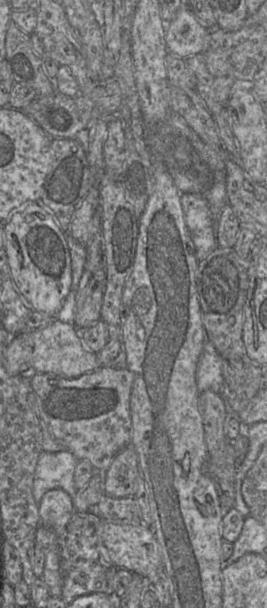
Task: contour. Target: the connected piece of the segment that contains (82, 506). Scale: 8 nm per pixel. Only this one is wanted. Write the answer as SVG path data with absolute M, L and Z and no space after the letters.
M69 450L59 452L42 451L35 468L33 480L33 497L39 504L43 495L49 490L59 488L72 499L76 512L93 511L80 498L75 487L74 471L78 459Z

